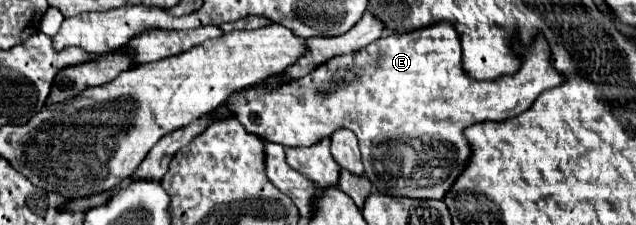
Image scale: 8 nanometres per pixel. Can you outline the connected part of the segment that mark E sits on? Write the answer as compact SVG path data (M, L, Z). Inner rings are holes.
M437 23L407 35L385 37L363 47L363 51L355 55L333 57L323 63L323 67L317 67L313 73L295 81L283 81L283 77L273 75L267 81L231 93L225 105L235 113L235 119L249 133L281 143L285 147L313 145L319 139L329 137L335 129L347 127L359 139L365 177L373 183L375 191L393 197L443 199L447 189L453 185L451 181L455 181L455 177L463 171L469 157L469 147L463 137L465 127L485 119L515 117L527 111L543 91L563 83L563 77L551 67L547 51L547 43L543 41L543 37L539 37L523 55L519 73L515 73L513 77L479 83L469 79L461 69L461 43L455 27L451 23ZM409 169L417 169L415 179L409 177Z

